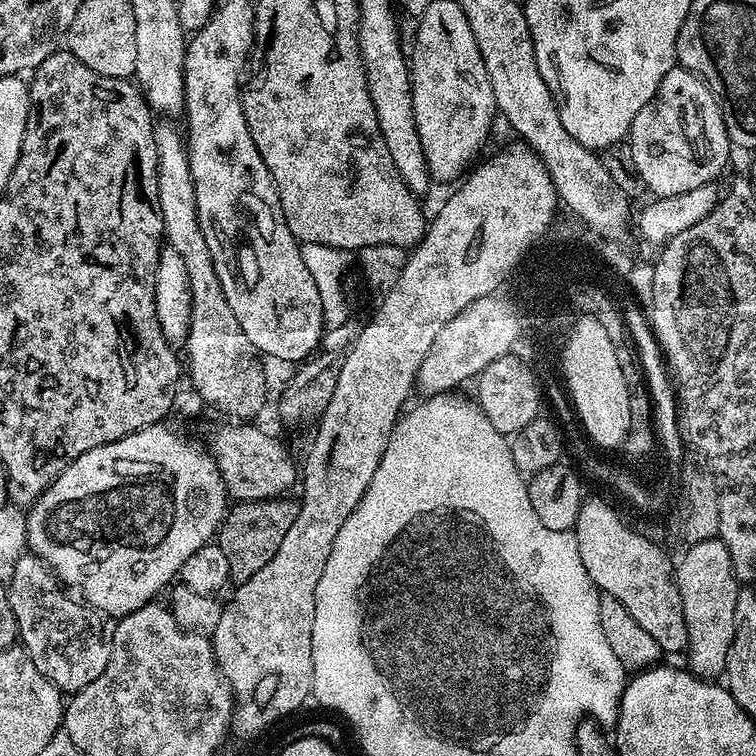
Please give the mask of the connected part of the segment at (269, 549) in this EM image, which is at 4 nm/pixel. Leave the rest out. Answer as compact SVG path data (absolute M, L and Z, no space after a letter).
M292 498L242 500L229 507L224 523L220 526L218 543L222 554L226 554L233 581L254 578L254 574L258 574L258 570L262 570L262 566L266 566L266 562L278 554L278 546L282 546L286 530L294 526L294 518L298 518L299 509L299 503Z

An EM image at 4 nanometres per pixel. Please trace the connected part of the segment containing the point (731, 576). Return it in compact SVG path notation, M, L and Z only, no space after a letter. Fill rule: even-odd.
M720 539L707 540L697 544L688 544L685 547L684 557L678 560L674 568L676 589L682 598L682 614L686 622L688 635L687 667L691 672L701 678L723 677L726 666L726 654L730 654L730 642L734 642L734 605L738 602L742 584L736 578L736 571L730 562L730 550Z

